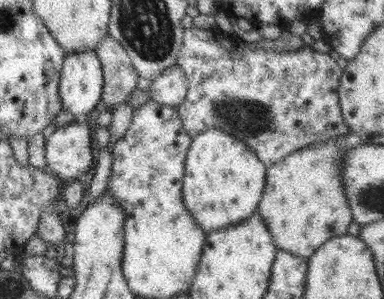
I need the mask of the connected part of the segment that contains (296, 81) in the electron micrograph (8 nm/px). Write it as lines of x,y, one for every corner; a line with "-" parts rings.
192,26
183,31
183,46
178,52
176,65
184,70
189,86
184,101
176,110
185,132
191,138
210,128
219,129
243,141
268,169
303,147
348,132
349,127
343,120
338,99
343,68
329,53
320,53
308,45
297,51
276,49
253,52
254,59
240,59
236,53
230,53
226,47
222,47
212,28

